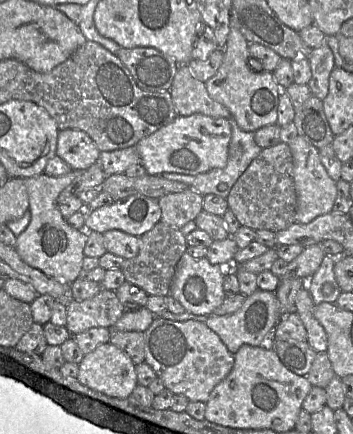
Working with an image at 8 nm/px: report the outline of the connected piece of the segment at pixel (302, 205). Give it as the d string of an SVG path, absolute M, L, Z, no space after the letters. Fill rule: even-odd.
M297 136L290 144L294 167L294 185L297 196L296 223L308 224L318 216L332 212L337 199L336 182L321 163L319 149Z

